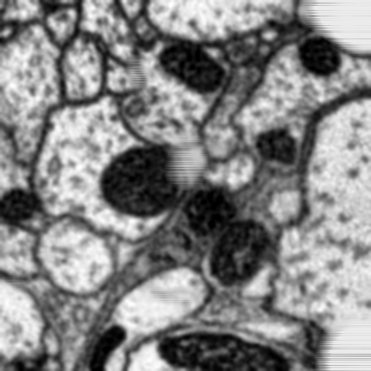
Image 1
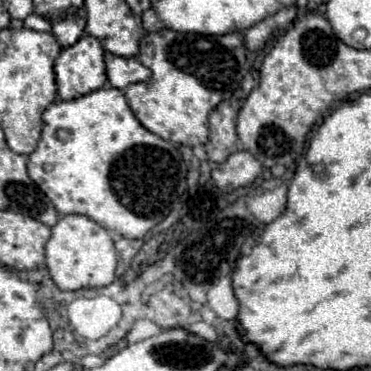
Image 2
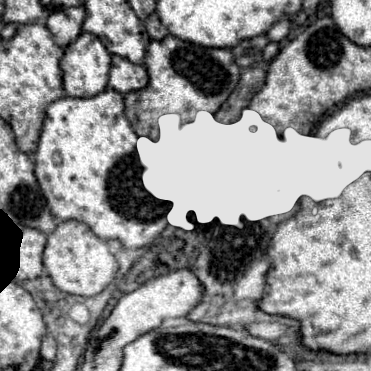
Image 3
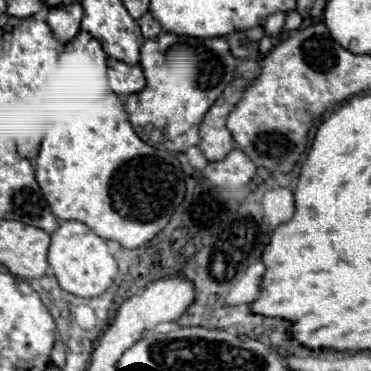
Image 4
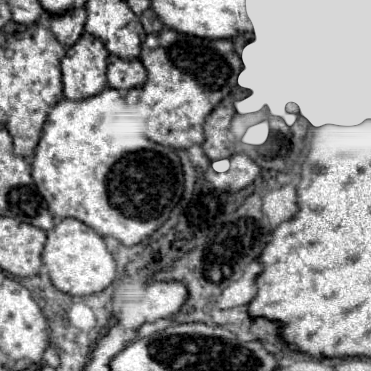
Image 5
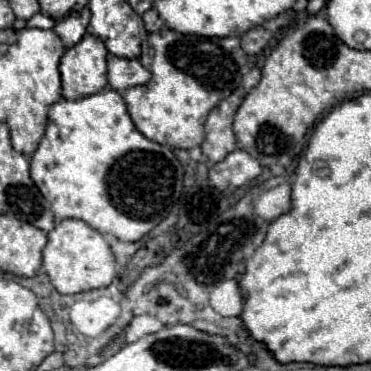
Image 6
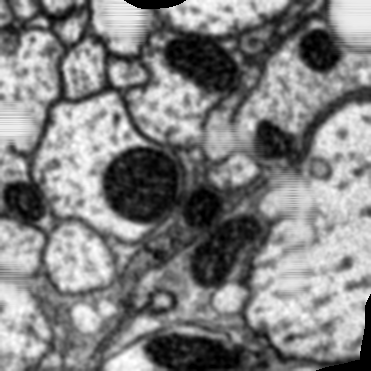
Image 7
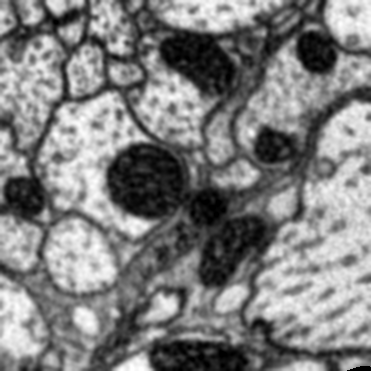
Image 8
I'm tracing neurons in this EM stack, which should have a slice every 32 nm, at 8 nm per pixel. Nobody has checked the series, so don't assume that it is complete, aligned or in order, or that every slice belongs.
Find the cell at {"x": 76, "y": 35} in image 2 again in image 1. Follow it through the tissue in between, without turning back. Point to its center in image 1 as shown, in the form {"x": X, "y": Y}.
{"x": 61, "y": 22}

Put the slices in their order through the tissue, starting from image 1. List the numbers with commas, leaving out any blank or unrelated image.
1, 3, 4, 5, 8, 7, 6, 2

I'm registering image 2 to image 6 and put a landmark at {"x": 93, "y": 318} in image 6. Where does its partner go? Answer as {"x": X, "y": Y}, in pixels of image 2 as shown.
{"x": 91, "y": 318}

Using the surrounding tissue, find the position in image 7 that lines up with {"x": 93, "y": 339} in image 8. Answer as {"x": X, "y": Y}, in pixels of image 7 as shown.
{"x": 90, "y": 335}

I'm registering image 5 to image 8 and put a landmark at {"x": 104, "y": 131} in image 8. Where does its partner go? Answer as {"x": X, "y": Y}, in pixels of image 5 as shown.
{"x": 100, "y": 135}

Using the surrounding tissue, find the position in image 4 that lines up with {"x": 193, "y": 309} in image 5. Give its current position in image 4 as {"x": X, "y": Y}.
{"x": 192, "y": 312}

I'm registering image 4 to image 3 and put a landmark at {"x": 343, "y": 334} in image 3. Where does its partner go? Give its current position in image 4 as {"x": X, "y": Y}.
{"x": 344, "y": 328}

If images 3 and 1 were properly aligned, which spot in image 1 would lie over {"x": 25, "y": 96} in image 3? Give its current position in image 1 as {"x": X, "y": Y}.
{"x": 27, "y": 102}

